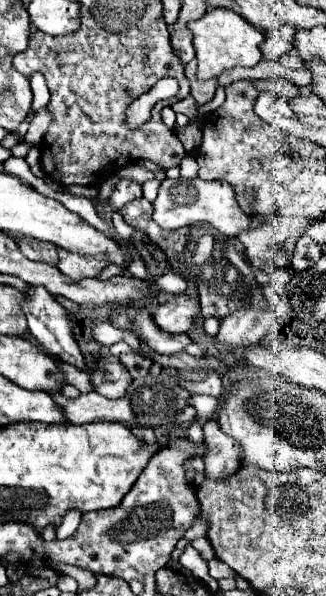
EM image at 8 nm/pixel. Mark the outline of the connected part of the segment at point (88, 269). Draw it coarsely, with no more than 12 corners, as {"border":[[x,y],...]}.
{"border":[[59,248],[57,268],[69,278],[97,276],[105,254],[83,256]]}

